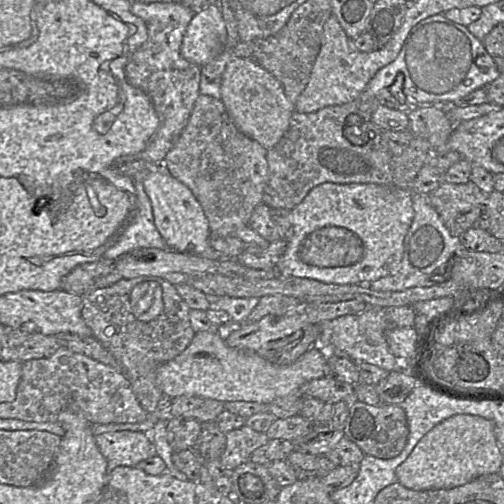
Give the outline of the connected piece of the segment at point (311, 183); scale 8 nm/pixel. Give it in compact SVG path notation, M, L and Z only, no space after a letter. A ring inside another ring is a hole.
M365 89L346 104L311 113L294 111L283 137L267 150L269 171L263 203L270 208L292 210L313 188L325 182L392 184L392 155L384 146L383 129L372 121L378 105L374 93Z

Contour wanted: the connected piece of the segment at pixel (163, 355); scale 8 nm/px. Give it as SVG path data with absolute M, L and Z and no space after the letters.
M141 276L121 279L113 285L95 289L82 295L82 299L81 315L92 330L93 337L101 342L120 364L142 408L147 413L156 411L164 397L157 385L157 369L182 353L196 335L189 319L191 309L178 294L176 286L160 277Z

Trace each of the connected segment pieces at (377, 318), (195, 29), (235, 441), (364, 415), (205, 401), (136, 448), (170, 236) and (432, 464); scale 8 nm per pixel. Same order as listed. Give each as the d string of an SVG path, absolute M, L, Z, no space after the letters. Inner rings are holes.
M368 307L365 311L355 315L345 315L319 323L320 335L315 347L328 357L328 350L333 355L344 355L354 362L366 362L388 372L395 370L396 357L390 352L387 343L388 327L385 309Z
M214 3L194 12L183 36L180 53L201 67L213 61L225 49L227 28L219 5Z
M247 425L226 433L226 447L219 457L221 464L231 473L240 464L250 460L254 450L268 441L266 433L257 432Z
M359 401L352 403L343 426L343 434L354 442L365 455L380 459L398 456L405 448L409 429L405 411L398 404L368 405Z
M178 396L170 403L170 417L194 418L201 423L214 421L224 410L224 402L203 397Z
M119 431L95 436L101 454L108 462L109 471L117 466L137 467L143 460L155 456L155 448L149 433Z
M151 165L143 185L148 195L155 226L166 248L181 253L202 255L210 247L211 231L203 208L192 191L174 178L162 165Z
M453 415L420 439L408 458L396 468L396 476L401 485L411 490L451 489L480 476L498 473L502 462L493 422L475 415Z

